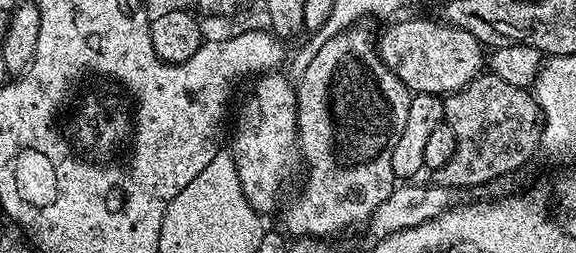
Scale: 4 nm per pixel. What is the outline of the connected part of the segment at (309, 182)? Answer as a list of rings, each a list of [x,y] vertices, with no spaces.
[[[355,25],[349,31],[342,31],[336,37],[319,42],[318,52],[310,59],[310,64],[302,71],[302,80],[297,80],[296,90],[298,92],[298,150],[301,162],[304,164],[304,175],[306,180],[302,183],[302,192],[286,207],[285,230],[294,237],[338,237],[341,231],[349,227],[358,227],[369,224],[371,217],[388,201],[388,197],[394,192],[396,180],[392,173],[392,149],[396,149],[396,141],[400,141],[400,133],[404,133],[404,121],[408,121],[408,105],[412,98],[412,92],[402,84],[378,56],[375,36],[370,36],[366,25]]]

